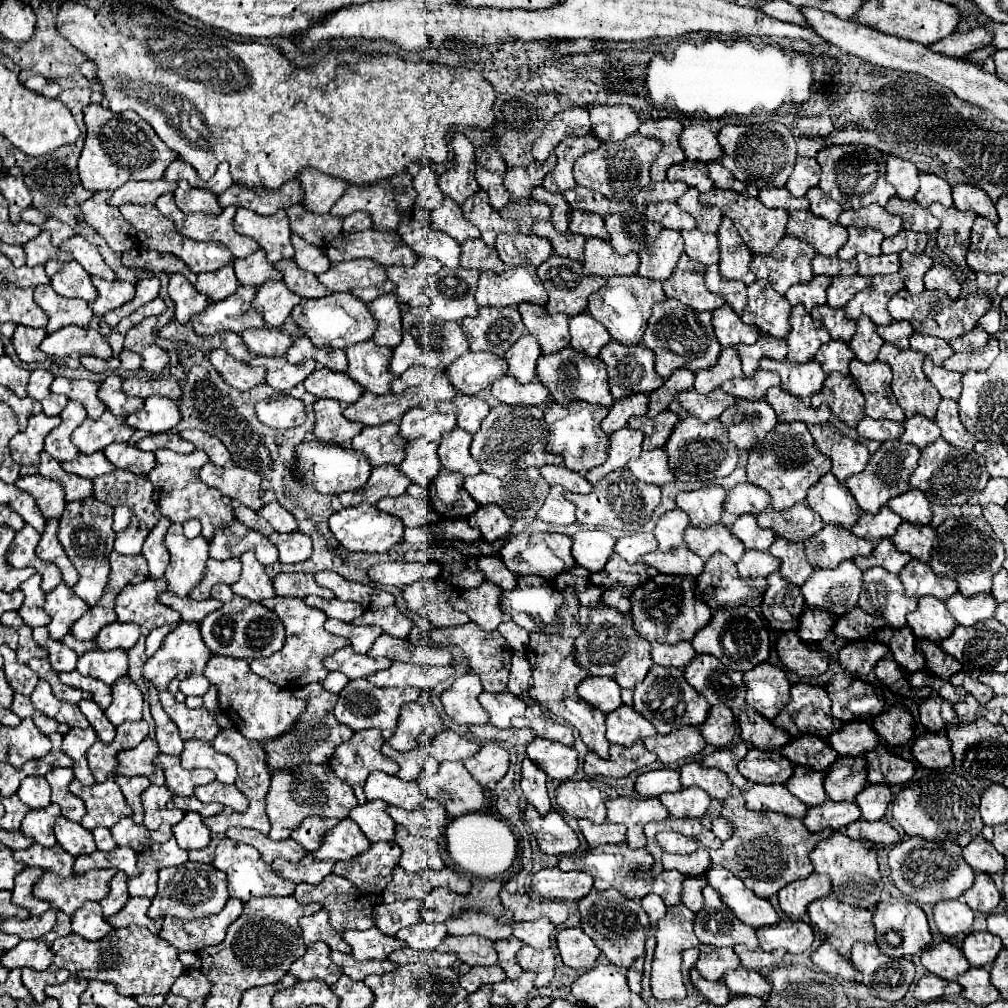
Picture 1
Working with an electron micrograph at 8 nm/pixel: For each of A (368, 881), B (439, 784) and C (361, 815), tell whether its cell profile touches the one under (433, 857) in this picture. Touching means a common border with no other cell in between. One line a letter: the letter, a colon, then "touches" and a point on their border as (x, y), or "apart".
A: touches (400, 848)
B: apart
C: touches (394, 832)

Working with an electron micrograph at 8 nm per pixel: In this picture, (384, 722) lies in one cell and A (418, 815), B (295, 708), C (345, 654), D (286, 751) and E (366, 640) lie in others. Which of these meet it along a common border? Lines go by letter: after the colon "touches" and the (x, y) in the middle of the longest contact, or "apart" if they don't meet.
A: apart
B: apart
C: touches (358, 678)
D: touches (338, 719)
E: apart

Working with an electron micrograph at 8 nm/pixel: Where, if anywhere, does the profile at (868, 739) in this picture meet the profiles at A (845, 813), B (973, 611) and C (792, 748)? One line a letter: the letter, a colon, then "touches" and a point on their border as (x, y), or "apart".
A: apart
B: apart
C: touches (832, 747)

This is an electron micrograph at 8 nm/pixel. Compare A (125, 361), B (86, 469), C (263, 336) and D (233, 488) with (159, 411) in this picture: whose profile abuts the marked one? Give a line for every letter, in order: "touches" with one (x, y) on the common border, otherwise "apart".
A: apart
B: apart
C: apart
D: apart

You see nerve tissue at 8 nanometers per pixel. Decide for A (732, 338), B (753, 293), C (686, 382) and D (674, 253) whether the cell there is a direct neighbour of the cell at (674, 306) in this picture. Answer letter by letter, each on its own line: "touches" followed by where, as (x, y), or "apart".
A: touches (714, 331)
B: apart
C: touches (679, 368)
D: apart

